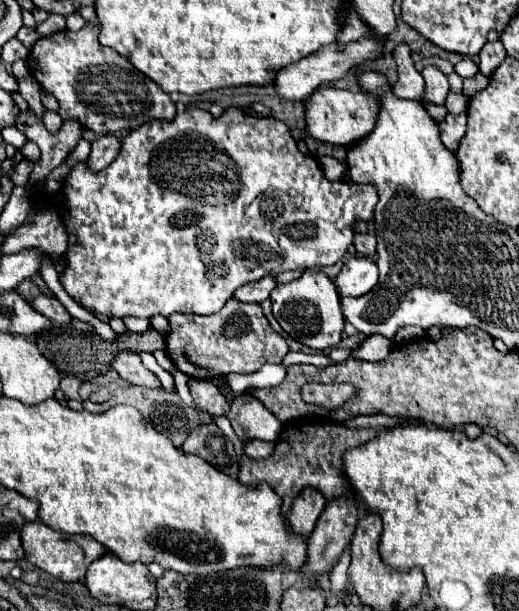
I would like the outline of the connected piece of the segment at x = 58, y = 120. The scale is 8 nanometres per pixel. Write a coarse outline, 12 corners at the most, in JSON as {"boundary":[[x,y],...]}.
{"boundary":[[45,110],[42,121],[50,133],[57,133],[63,119]]}

